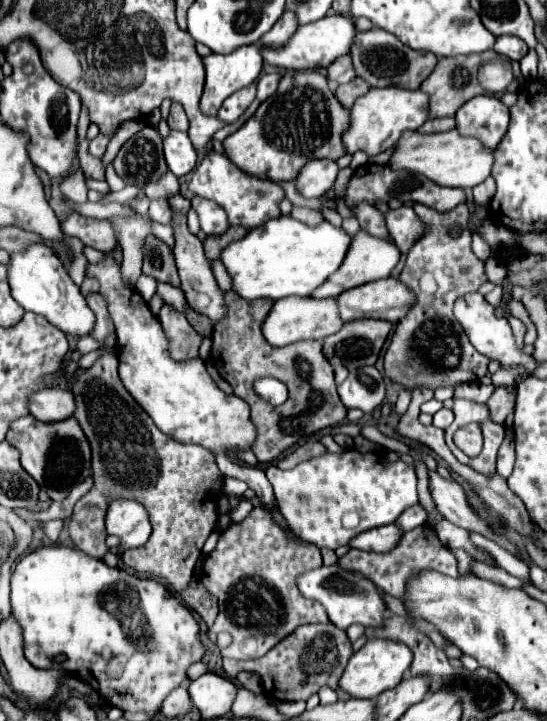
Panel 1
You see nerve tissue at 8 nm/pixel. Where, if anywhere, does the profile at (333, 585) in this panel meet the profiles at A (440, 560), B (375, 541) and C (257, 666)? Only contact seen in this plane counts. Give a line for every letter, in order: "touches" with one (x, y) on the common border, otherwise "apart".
A: touches (362, 575)
B: apart
C: touches (337, 626)

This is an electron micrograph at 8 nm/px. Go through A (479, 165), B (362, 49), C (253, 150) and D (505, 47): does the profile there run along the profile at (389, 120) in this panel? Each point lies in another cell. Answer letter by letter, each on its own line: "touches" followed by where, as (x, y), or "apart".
A: touches (402, 135)
B: touches (396, 86)
C: touches (345, 131)
D: apart

